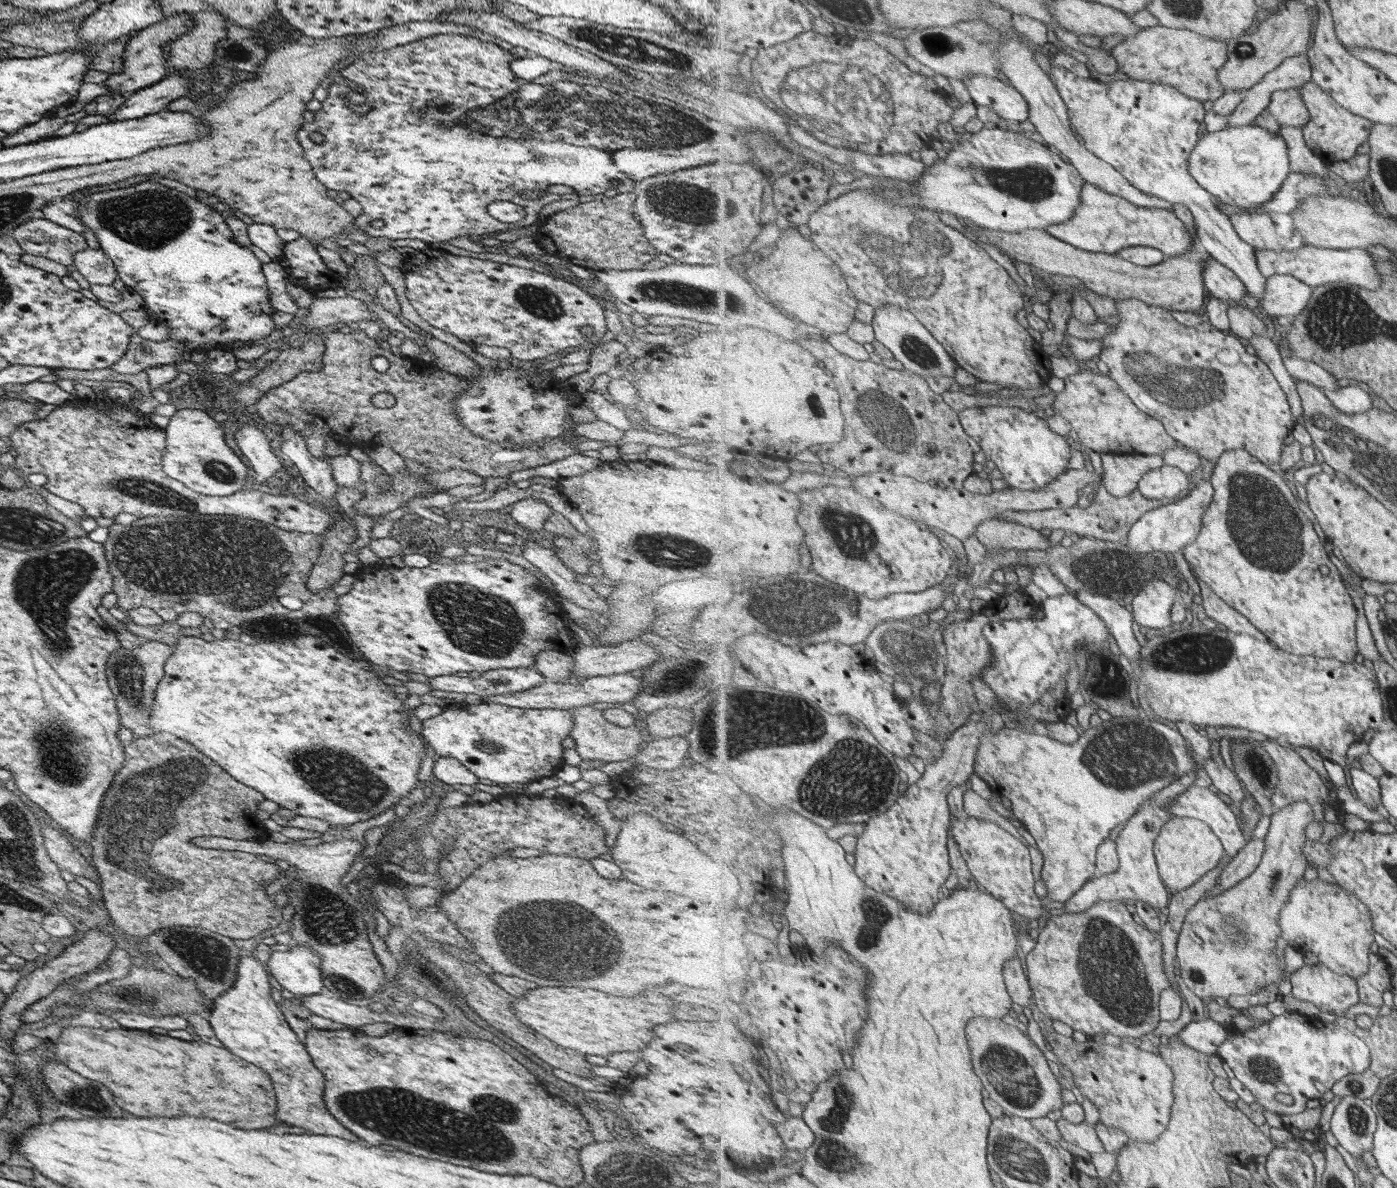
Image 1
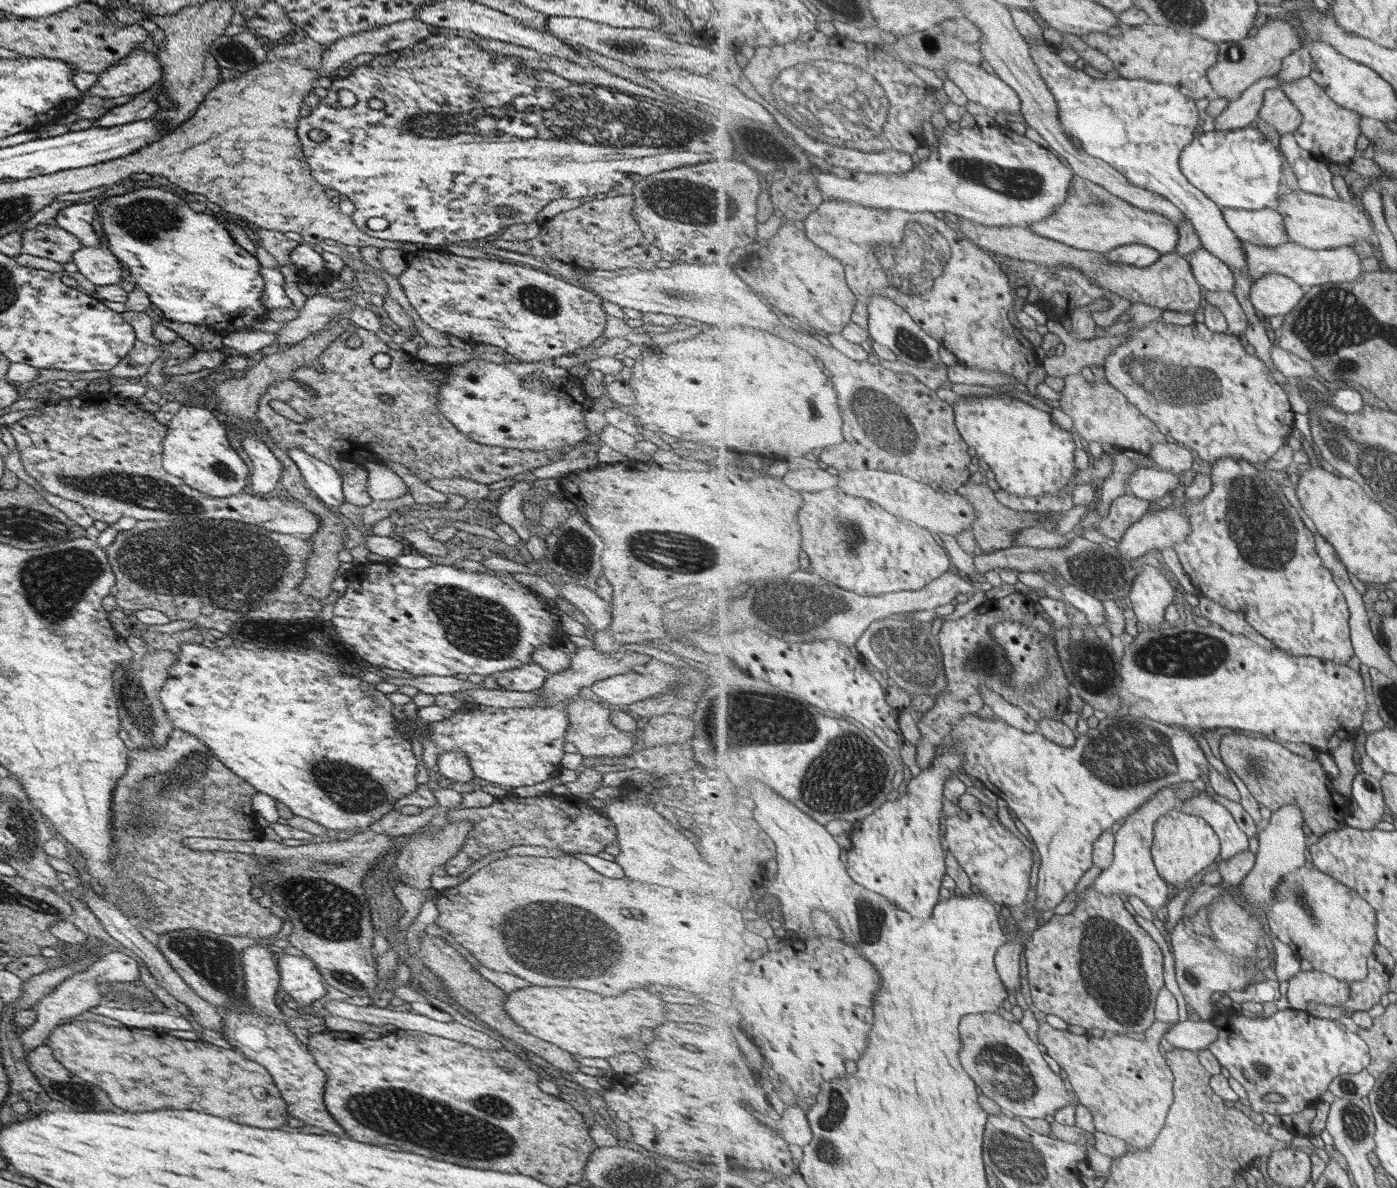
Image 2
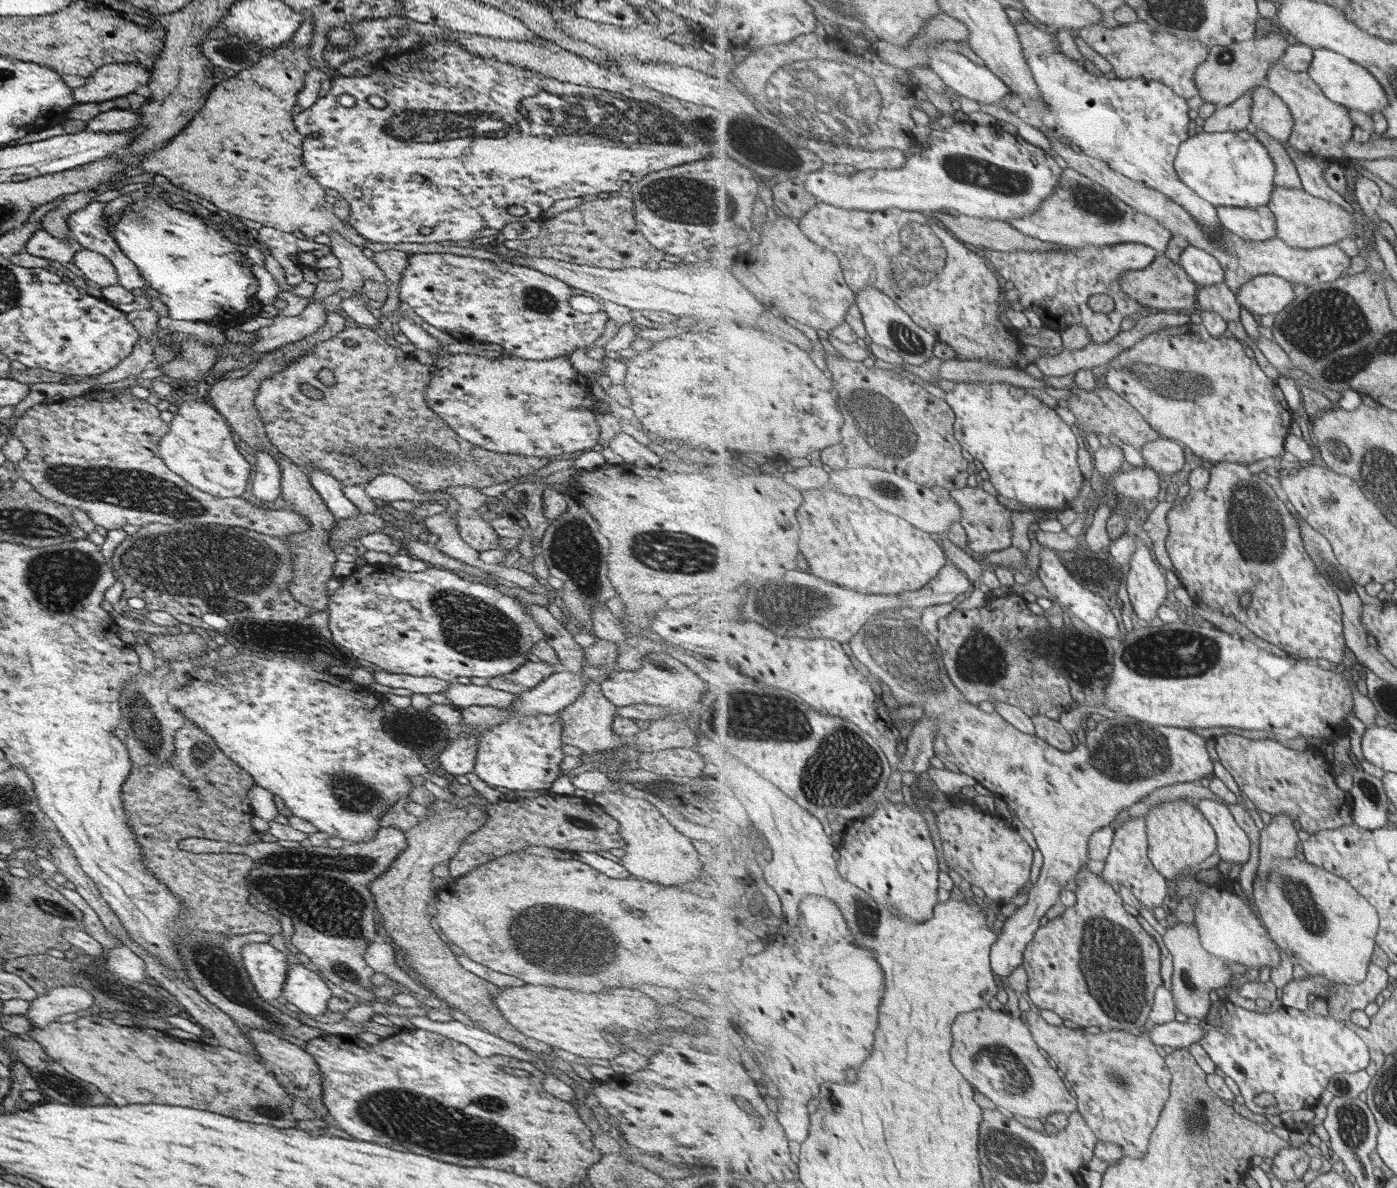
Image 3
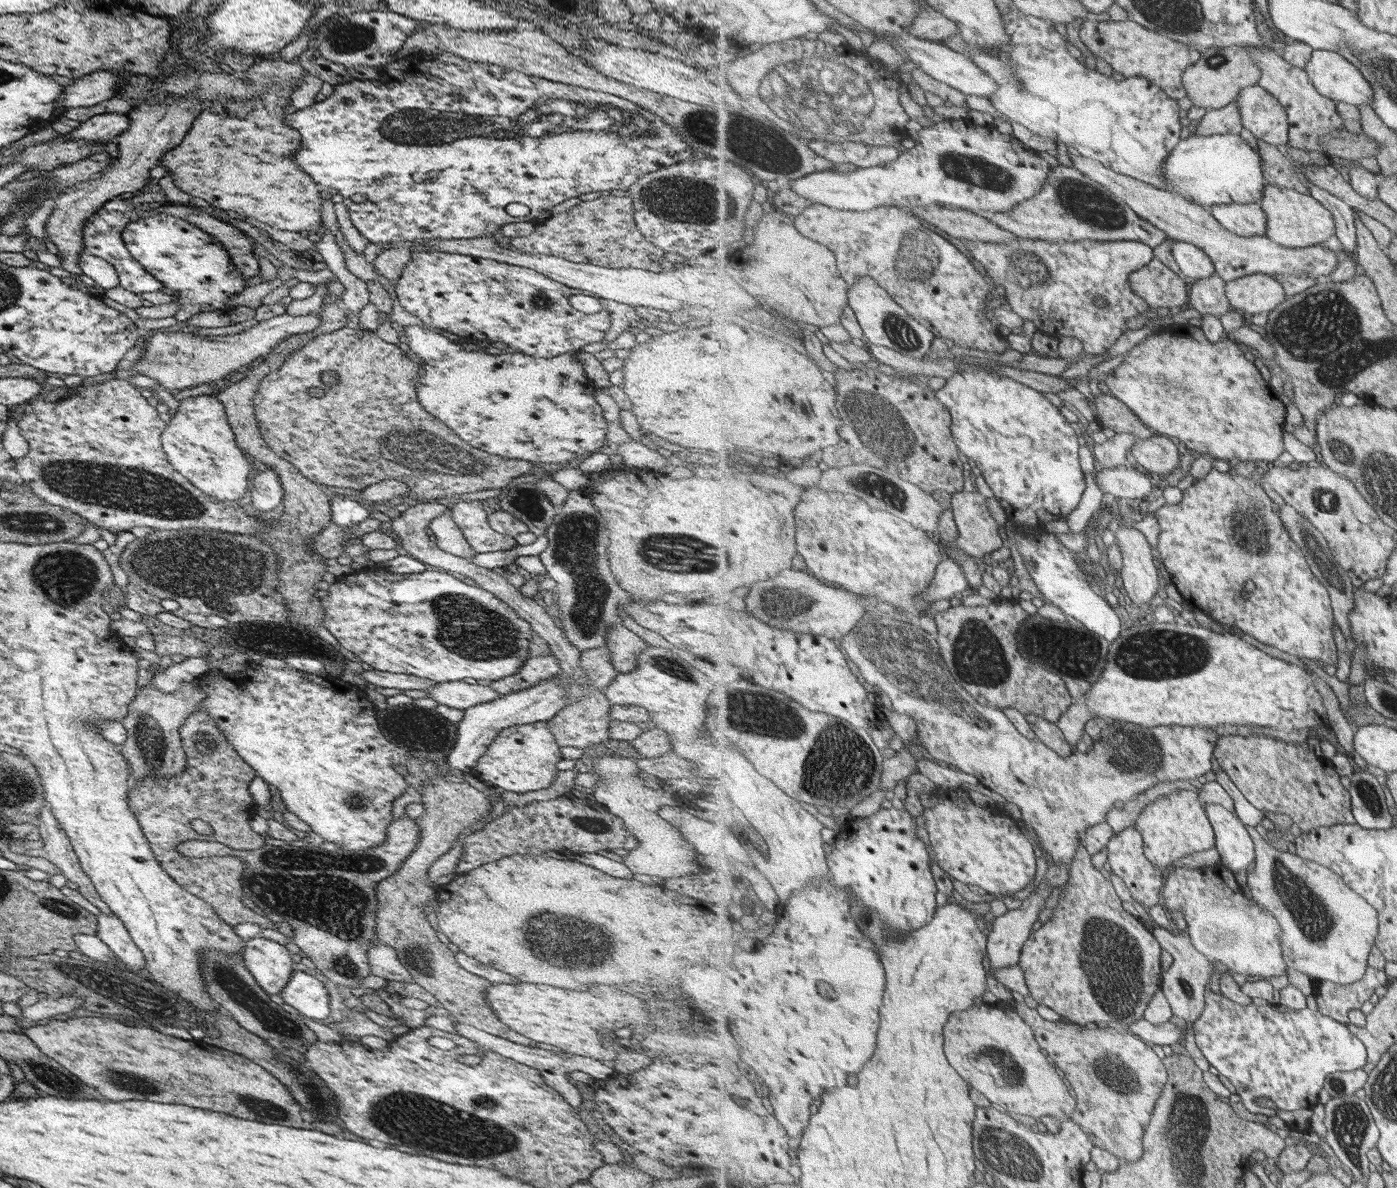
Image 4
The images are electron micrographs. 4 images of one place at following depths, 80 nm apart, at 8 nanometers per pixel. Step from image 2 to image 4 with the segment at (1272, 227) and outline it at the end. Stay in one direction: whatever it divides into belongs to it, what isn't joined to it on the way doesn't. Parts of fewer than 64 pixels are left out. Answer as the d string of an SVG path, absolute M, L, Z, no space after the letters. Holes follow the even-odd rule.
M1259 203L1217 204L1209 210L1227 230L1239 236L1265 236L1268 232L1268 214Z

